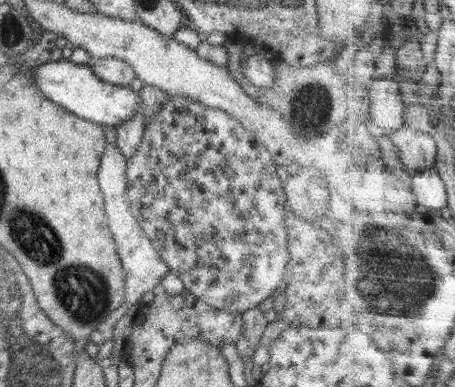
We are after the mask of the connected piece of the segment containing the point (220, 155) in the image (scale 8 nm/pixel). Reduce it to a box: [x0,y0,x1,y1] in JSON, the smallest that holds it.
[125,95,289,313]

